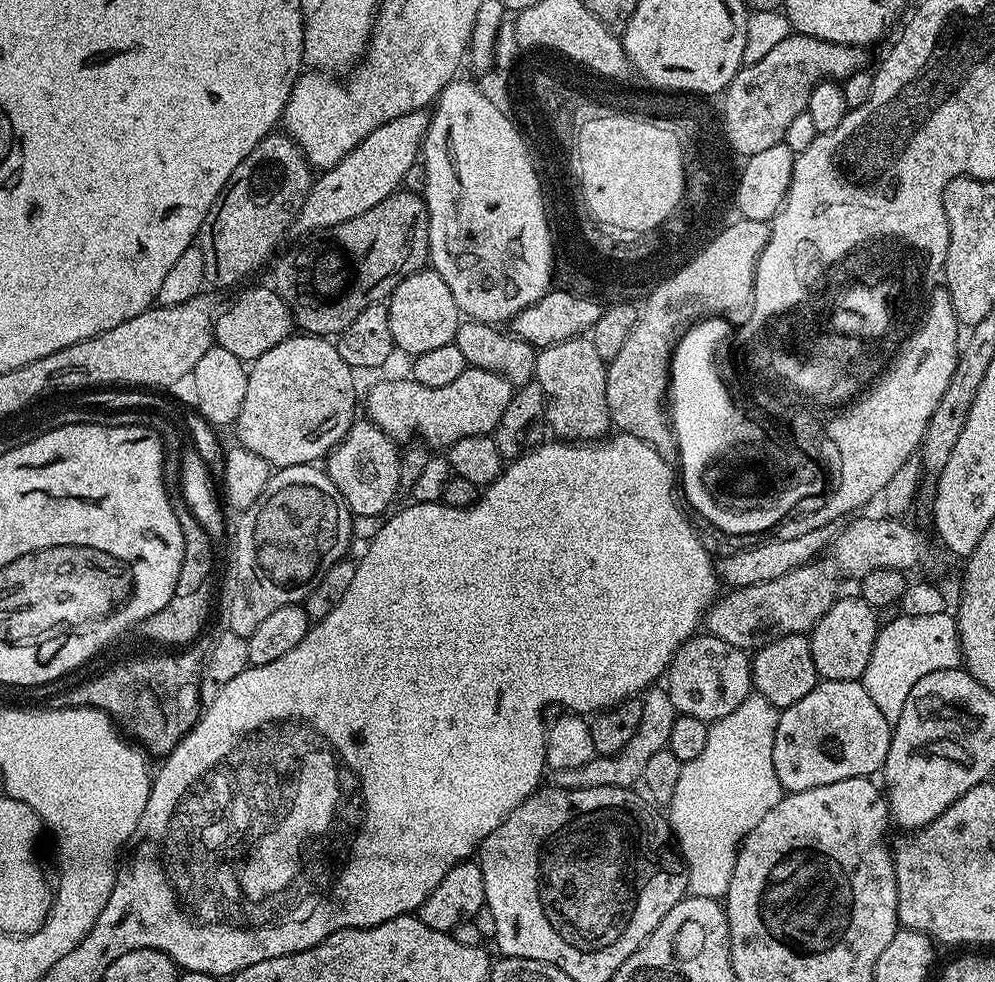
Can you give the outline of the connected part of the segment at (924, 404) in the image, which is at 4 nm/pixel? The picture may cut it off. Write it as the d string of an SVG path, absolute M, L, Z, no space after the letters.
M947 287L933 288L924 319L899 349L887 371L873 383L868 399L834 425L833 439L840 445L844 463L842 487L820 516L812 516L804 528L826 528L835 525L835 520L843 521L856 514L851 512L858 511L863 504L883 493L886 482L894 478L906 458L917 455L924 443L926 426L934 410L938 410L938 402L942 402L942 394L960 357L960 331L962 325L954 314Z

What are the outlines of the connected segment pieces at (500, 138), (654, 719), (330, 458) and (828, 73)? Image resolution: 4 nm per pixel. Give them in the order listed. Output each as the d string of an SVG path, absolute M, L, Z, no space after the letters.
M457 78L440 91L431 109L428 133L424 135L422 163L426 170L422 195L424 203L428 206L428 254L431 267L442 278L442 282L450 286L450 294L454 294L454 302L469 321L480 321L493 326L503 325L503 320L504 323L511 322L518 313L543 298L554 284L554 269L548 265L548 237L544 230L544 216L541 215L541 195L538 194L528 159L525 159L521 139L517 139L515 132L511 130L511 125L500 117L499 112L496 112L487 100L481 99L480 95L476 95L476 92L469 88L465 78Z
M653 686L643 693L642 718L637 732L619 753L614 756L597 755L596 759L590 761L586 766L574 770L558 770L552 772L551 783L557 788L566 790L578 790L579 788L593 788L594 786L614 786L615 788L632 788L635 780L639 781L643 771L646 769L646 762L649 761L658 751L667 749L670 738L670 726L677 718L677 711L670 702L667 691L663 687Z
M360 418L352 423L348 433L328 453L326 457L328 477L334 482L334 486L338 486L338 494L342 494L353 516L383 517L393 507L392 499L395 498L396 492L401 491L399 482L401 455L397 441L389 438L378 425L367 418Z
M793 34L778 42L778 46L774 46L774 50L766 54L766 58L753 64L745 64L722 93L722 108L728 114L728 135L732 137L732 143L741 151L753 154L781 143L786 134L786 126L790 126L790 122L794 122L798 114L808 110L812 88L825 82L843 82L850 74L865 71L864 54L864 48L854 48L851 44L831 44L813 36Z

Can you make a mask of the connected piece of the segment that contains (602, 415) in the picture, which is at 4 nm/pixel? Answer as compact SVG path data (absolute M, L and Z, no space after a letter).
M577 338L552 344L549 348L539 349L536 358L535 383L542 386L546 394L548 410L546 424L549 429L557 432L559 439L564 442L595 442L609 435L608 428L613 427L612 415L608 412L606 402L606 378L608 365L598 358L598 350L594 350L591 339Z

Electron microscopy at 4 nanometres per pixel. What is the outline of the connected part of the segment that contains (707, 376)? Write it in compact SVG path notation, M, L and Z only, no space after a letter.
M712 316L701 318L680 337L676 344L676 350L672 353L672 367L670 369L670 379L668 382L667 403L670 405L670 423L672 425L672 435L674 437L674 448L678 453L680 451L680 468L684 471L684 496L688 499L687 507L697 512L717 533L723 533L724 536L733 536L735 538L748 538L752 534L748 528L752 528L752 520L760 520L760 516L724 516L724 512L712 512L712 500L704 496L704 489L700 488L700 464L712 456L712 440L720 440L720 432L728 432L732 428L732 408L728 408L728 400L724 400L724 388L716 384L716 372L712 372L712 344L724 336L726 327L722 323L717 323Z

